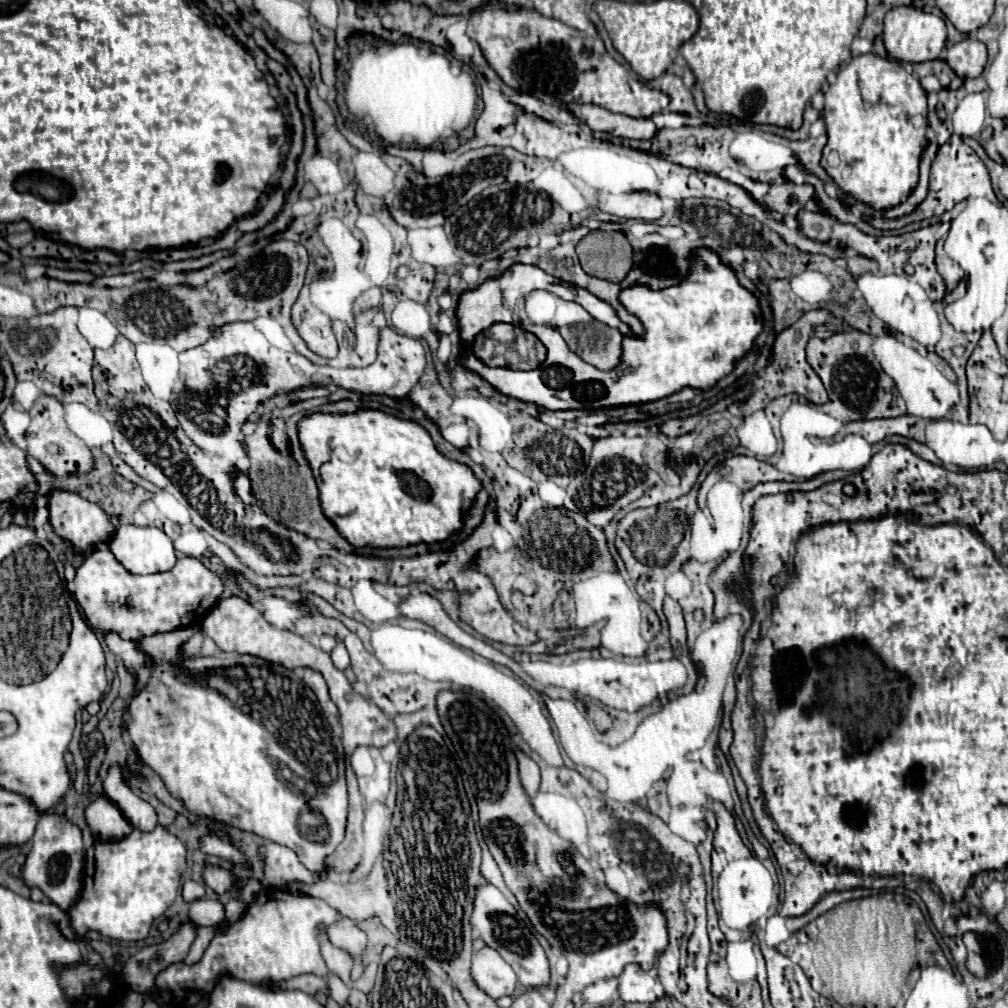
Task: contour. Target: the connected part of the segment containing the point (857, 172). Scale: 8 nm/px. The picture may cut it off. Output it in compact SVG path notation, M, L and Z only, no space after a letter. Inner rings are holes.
M866 53L854 57L852 63L838 71L836 81L824 93L824 121L828 129L828 143L824 147L822 167L828 175L852 197L872 205L874 209L888 209L908 199L918 183L918 161L926 143L926 91L914 73L908 73L898 61ZM830 151L838 151L840 165L830 167L826 157Z

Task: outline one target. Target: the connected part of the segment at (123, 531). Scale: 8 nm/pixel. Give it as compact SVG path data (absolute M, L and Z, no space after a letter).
M120 525L108 547L130 573L138 575L168 571L176 563L172 541L158 527Z

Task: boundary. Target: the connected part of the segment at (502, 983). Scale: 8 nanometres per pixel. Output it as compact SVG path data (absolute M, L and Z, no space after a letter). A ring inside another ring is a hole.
M484 945L472 959L472 977L476 985L492 999L512 995L516 989L516 973L500 957L494 947Z

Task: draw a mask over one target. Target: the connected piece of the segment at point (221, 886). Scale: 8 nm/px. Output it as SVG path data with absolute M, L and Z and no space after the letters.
M206 865L206 869L204 869L204 881L206 881L206 885L212 887L218 895L222 895L222 893L230 891L232 875L230 875L230 871L226 871L226 869Z

